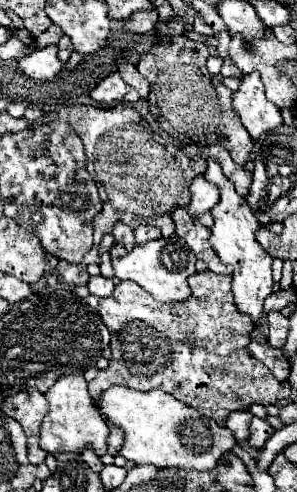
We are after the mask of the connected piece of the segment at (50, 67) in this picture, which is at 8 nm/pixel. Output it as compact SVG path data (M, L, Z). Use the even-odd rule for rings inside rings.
M56 45L36 49L34 53L28 53L26 57L18 59L20 71L24 71L28 77L36 81L48 81L62 69L62 63L58 61L56 53L58 53Z

